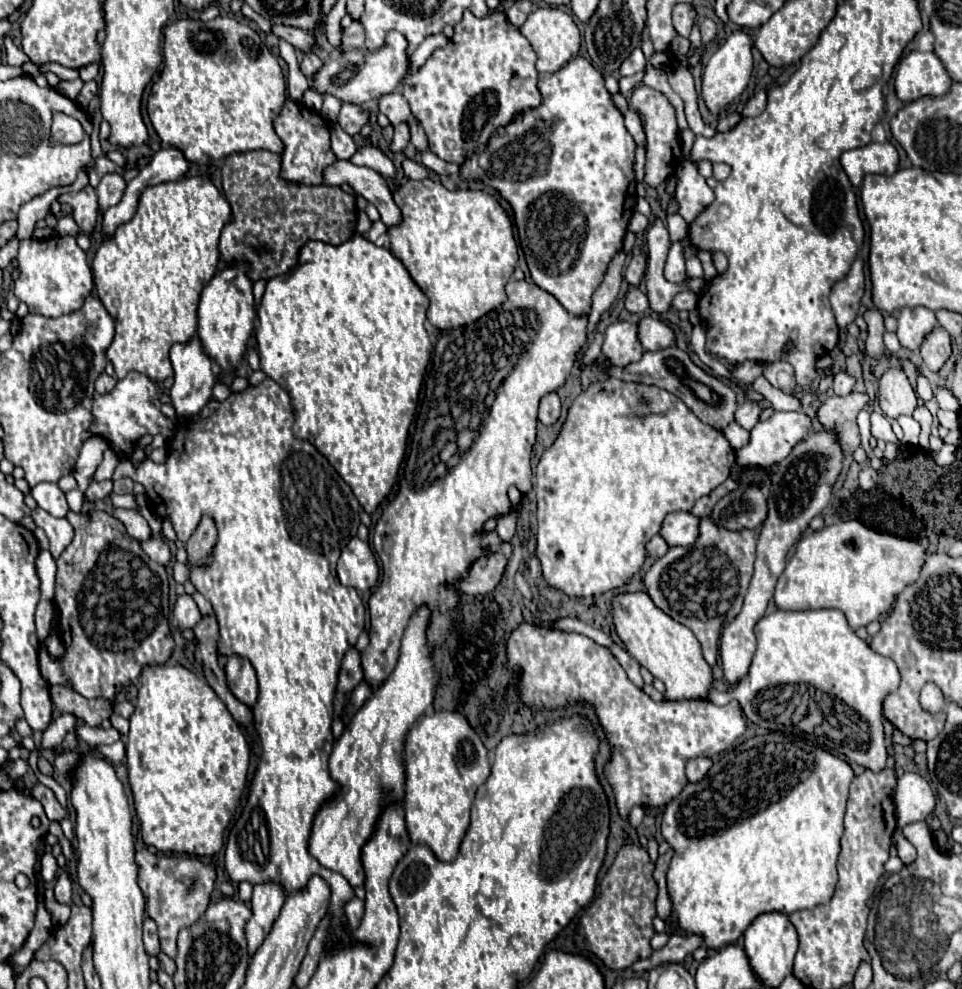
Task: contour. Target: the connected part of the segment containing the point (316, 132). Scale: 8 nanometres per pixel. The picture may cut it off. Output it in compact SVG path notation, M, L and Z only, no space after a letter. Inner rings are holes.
M286 100L282 112L274 118L274 128L280 140L284 142L284 152L282 152L282 178L290 182L300 182L306 186L312 184L322 184L322 168L334 164L334 154L330 152L330 130L322 114L298 106L294 100Z

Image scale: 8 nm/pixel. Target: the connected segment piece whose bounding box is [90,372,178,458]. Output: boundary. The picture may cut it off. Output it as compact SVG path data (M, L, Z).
M130 372L124 380L118 380L116 388L108 394L96 394L92 402L92 414L94 422L90 426L92 436L102 436L110 448L116 452L118 458L128 458L136 446L136 442L144 434L162 434L162 436L174 436L178 422L172 418L166 418L160 412L160 400L158 390L154 382L148 376L142 376L140 372Z

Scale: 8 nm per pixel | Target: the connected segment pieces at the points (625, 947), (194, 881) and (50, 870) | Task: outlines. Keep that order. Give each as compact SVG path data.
M622 846L616 860L608 868L600 882L600 894L582 912L574 942L582 950L582 944L610 970L622 970L652 954L650 938L654 936L652 920L656 916L656 892L658 886L652 878L654 864L642 846Z
M148 850L136 852L136 864L138 864L138 884L146 898L146 912L158 926L162 952L174 958L178 954L176 946L178 932L194 924L202 916L202 912L206 912L214 896L216 868L212 864L200 862L196 856L164 856L150 854Z
M44 853L40 858L40 875L45 882L52 882L56 878L58 864L56 858L51 853Z

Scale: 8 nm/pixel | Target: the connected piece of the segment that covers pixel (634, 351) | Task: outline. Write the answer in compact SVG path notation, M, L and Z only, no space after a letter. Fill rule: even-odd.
M616 322L610 324L604 332L602 360L612 366L626 366L638 362L642 358L642 344L638 344L636 324L632 322Z

